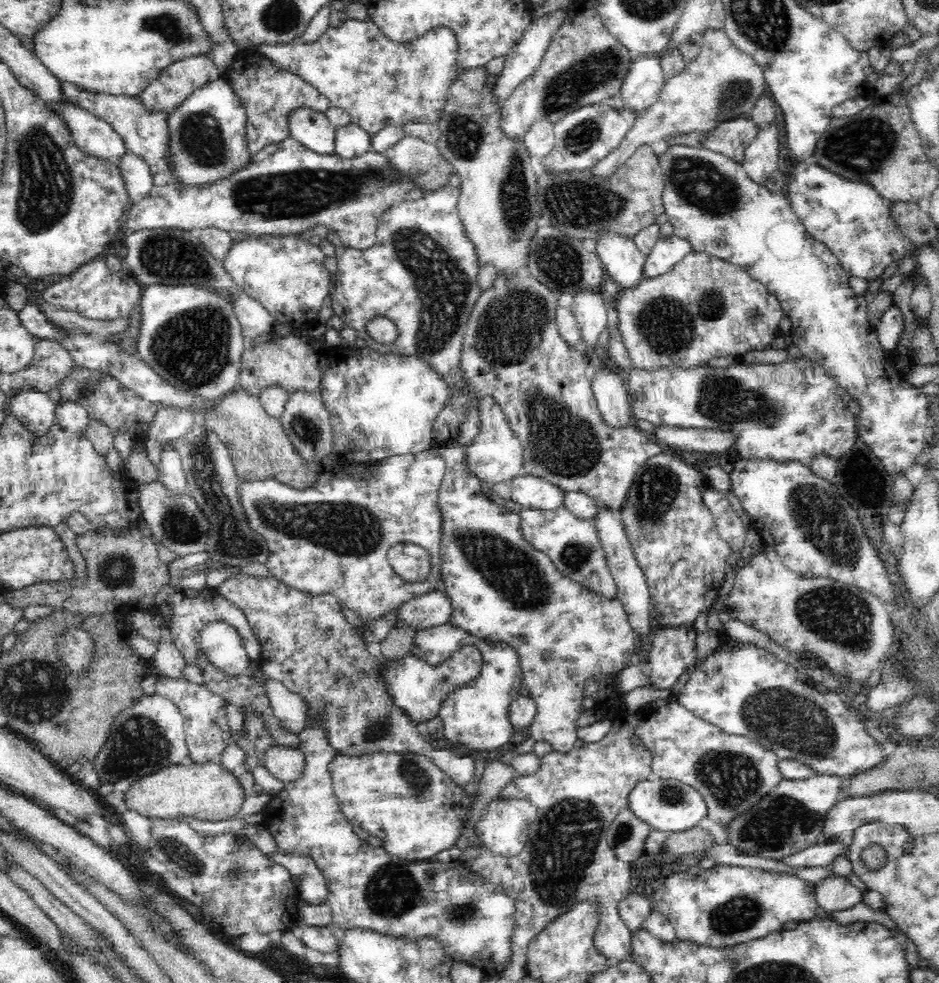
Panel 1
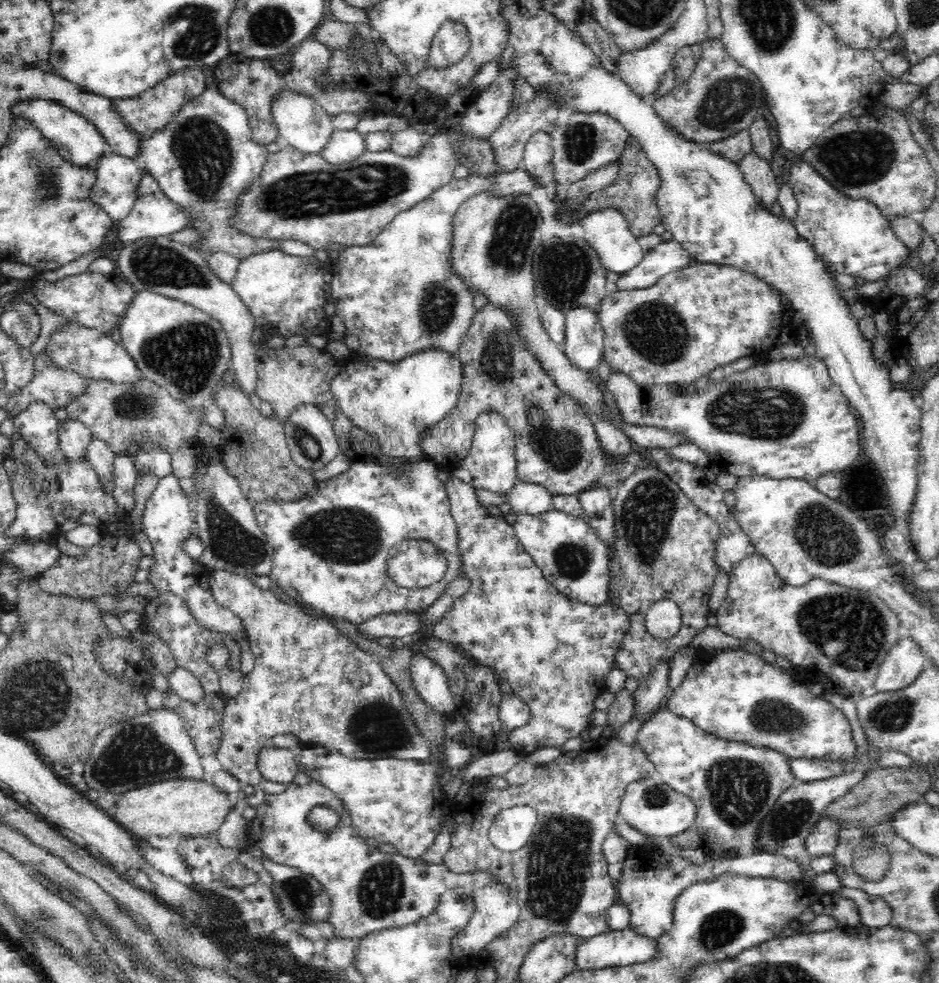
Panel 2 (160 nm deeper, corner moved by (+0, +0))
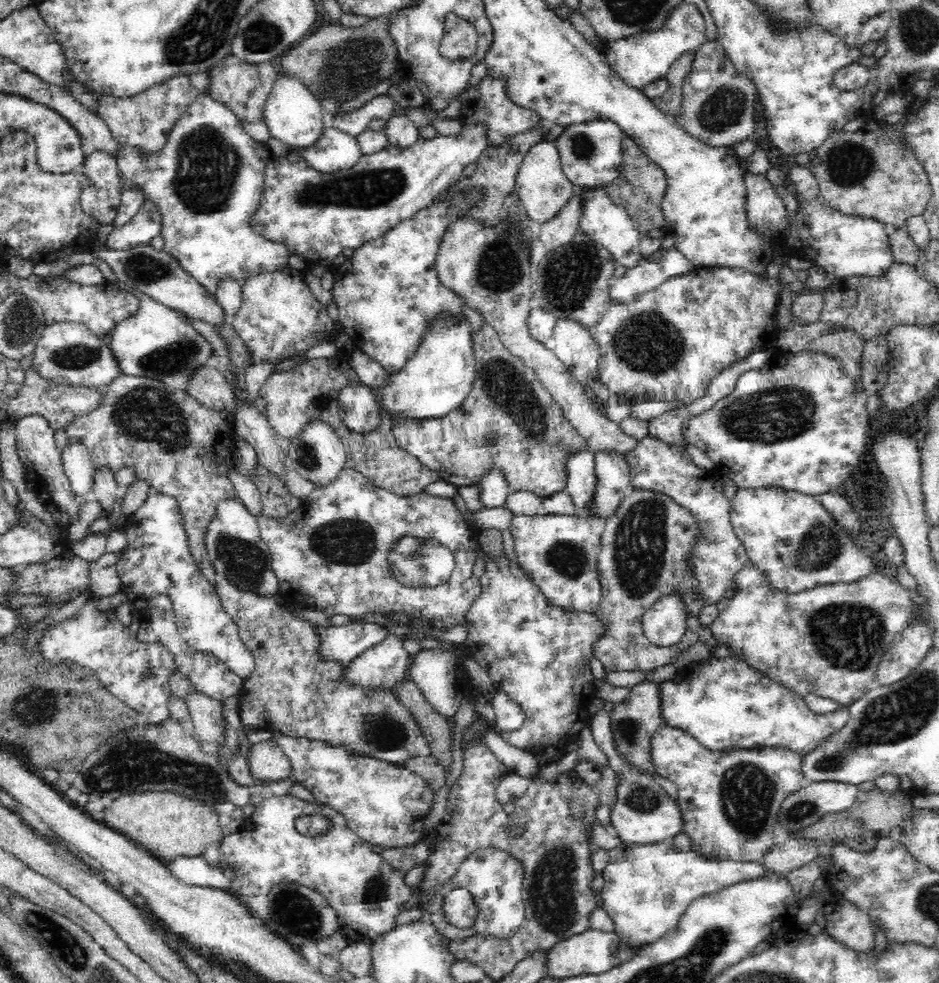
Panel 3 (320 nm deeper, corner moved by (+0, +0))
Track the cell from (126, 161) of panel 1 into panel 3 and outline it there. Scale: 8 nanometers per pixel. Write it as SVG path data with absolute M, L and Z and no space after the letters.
M94 151L86 156L80 169L88 177L89 185L81 194L83 211L102 225L113 224L118 216L124 184L124 173L114 155Z

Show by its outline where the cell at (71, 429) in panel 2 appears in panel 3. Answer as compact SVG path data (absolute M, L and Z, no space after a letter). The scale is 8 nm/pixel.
M69 442L69 445L61 452L63 460L63 471L67 473L71 489L76 499L84 497L84 503L90 500L91 488L94 482L92 474L94 474L95 466L92 464L90 455L83 444L77 442Z

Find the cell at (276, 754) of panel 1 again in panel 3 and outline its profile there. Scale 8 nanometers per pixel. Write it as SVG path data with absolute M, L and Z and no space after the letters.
M274 739L258 742L250 748L248 765L254 779L284 780L293 772L292 764L283 748Z

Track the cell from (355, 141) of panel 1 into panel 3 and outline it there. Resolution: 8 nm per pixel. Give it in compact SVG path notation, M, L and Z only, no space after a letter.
M326 125L314 146L293 148L303 159L322 174L332 174L358 164L363 155L357 137Z

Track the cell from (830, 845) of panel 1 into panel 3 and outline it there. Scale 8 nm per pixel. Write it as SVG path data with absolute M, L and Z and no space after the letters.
M672 839L650 845L622 845L608 851L610 862L603 870L604 885L600 890L599 907L605 910L609 918L614 921L614 932L624 941L632 945L647 946L664 936L666 932L676 928L681 914L688 908L694 897L702 893L716 892L726 885L738 884L740 881L752 880L769 874L768 868L762 860L732 861L716 860L712 857L703 857L692 850L678 852L674 850Z

